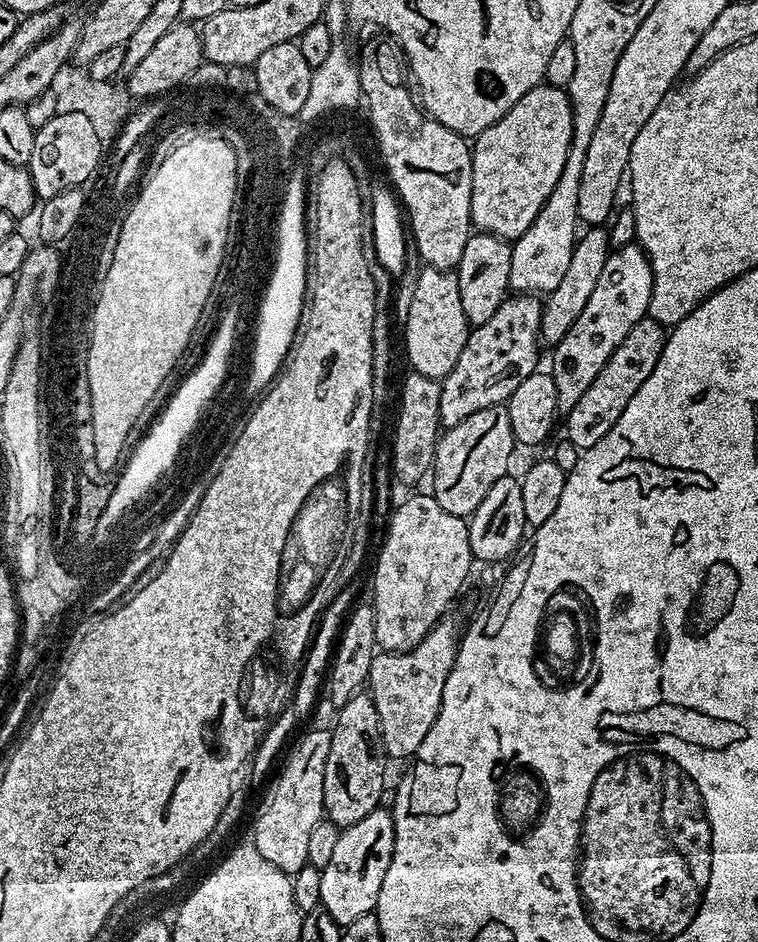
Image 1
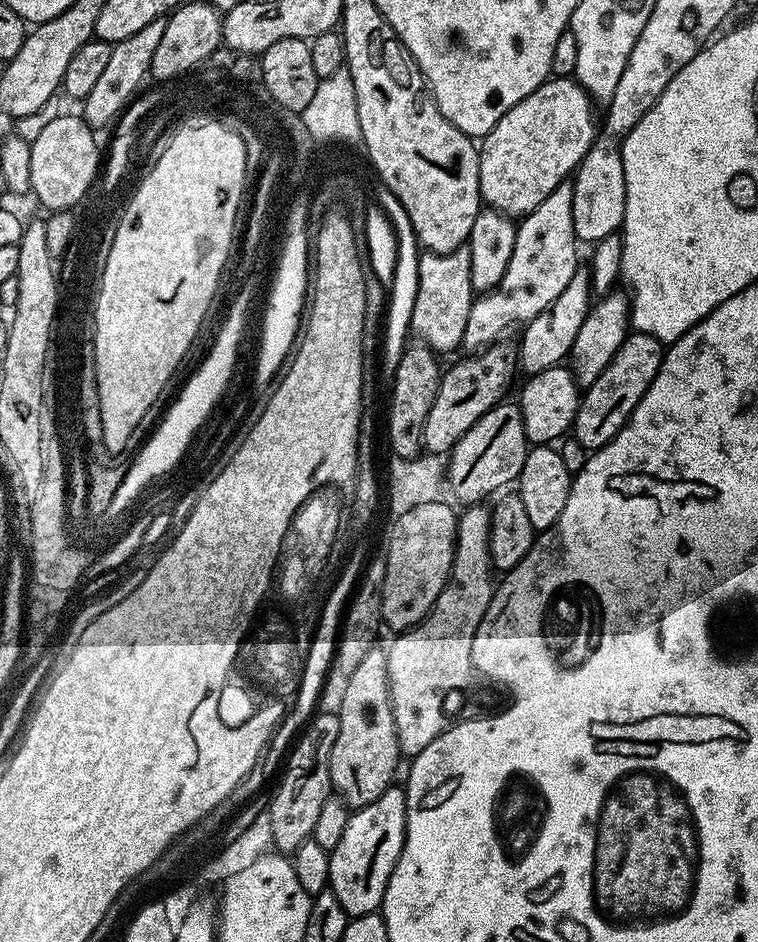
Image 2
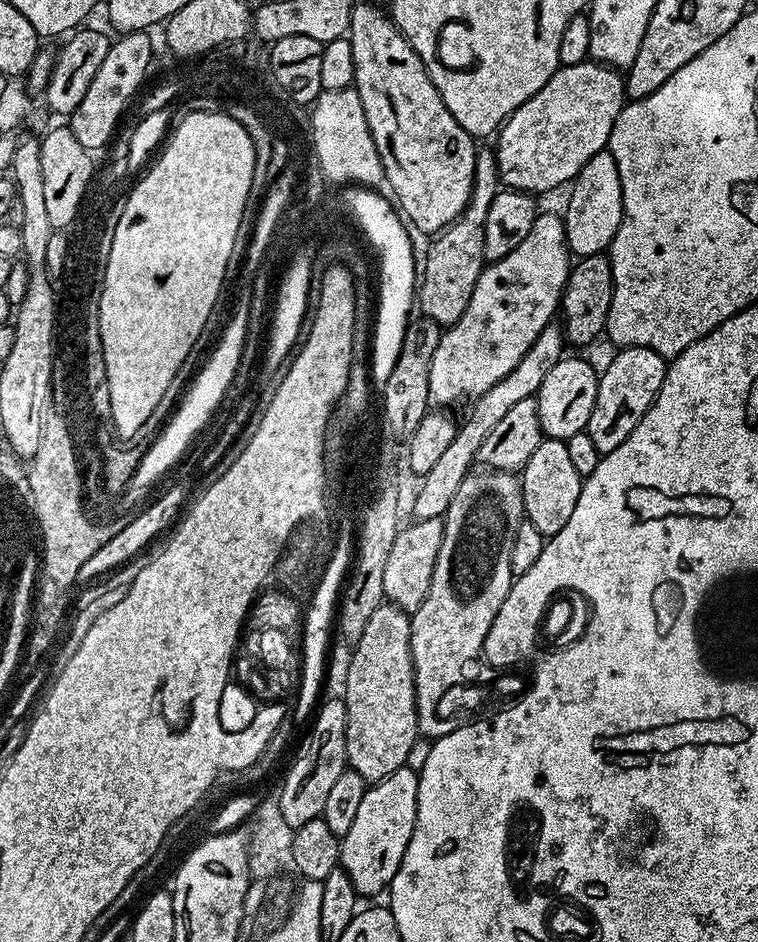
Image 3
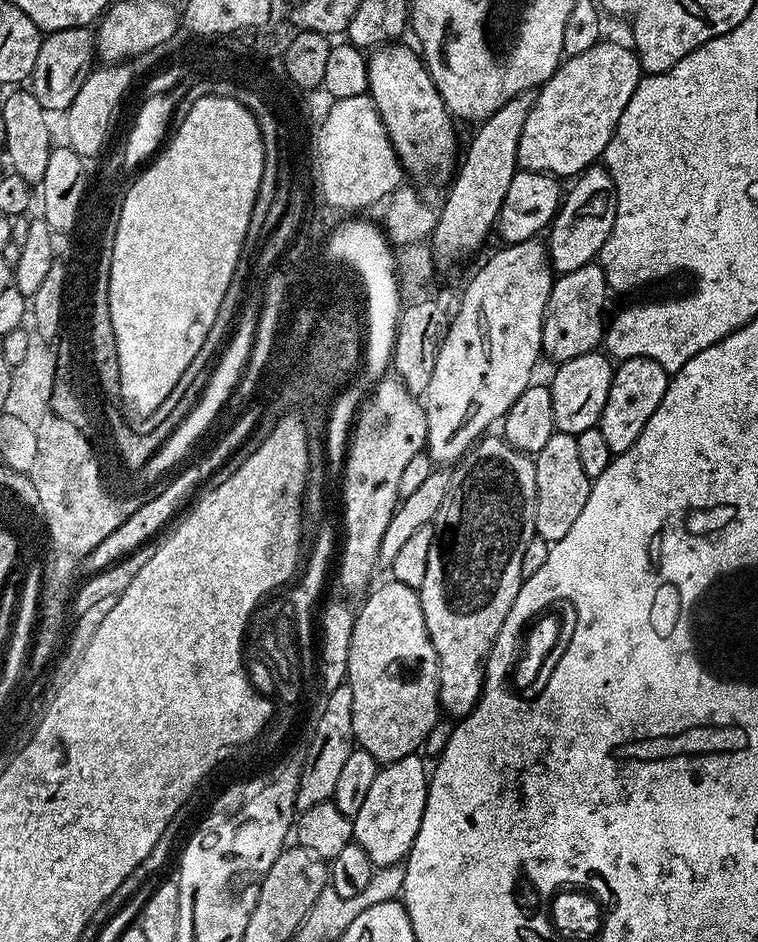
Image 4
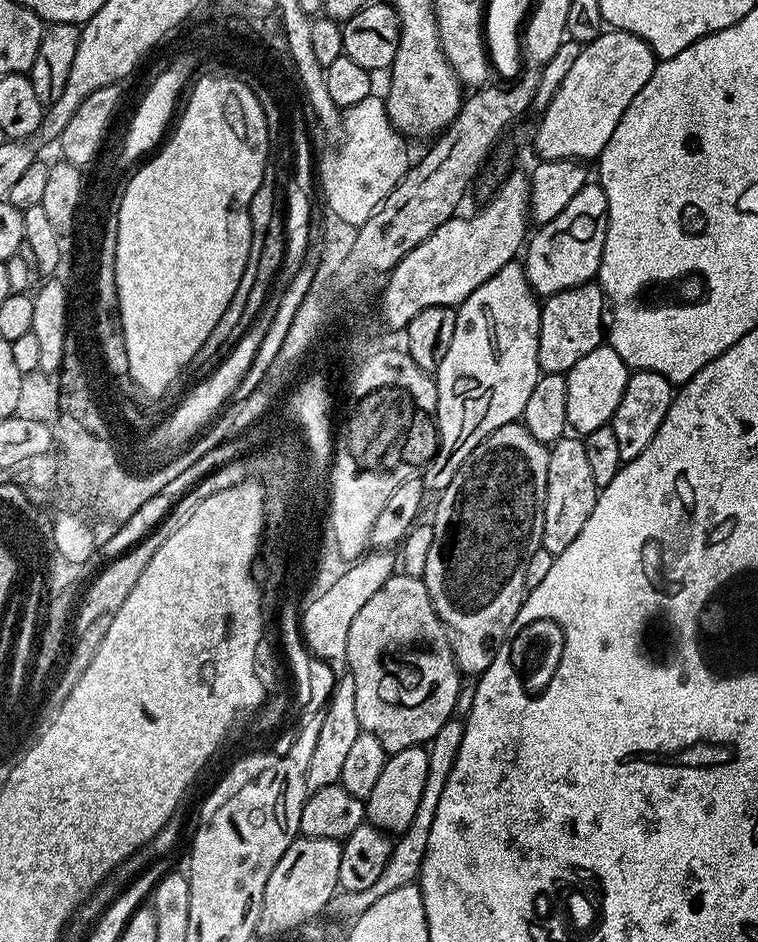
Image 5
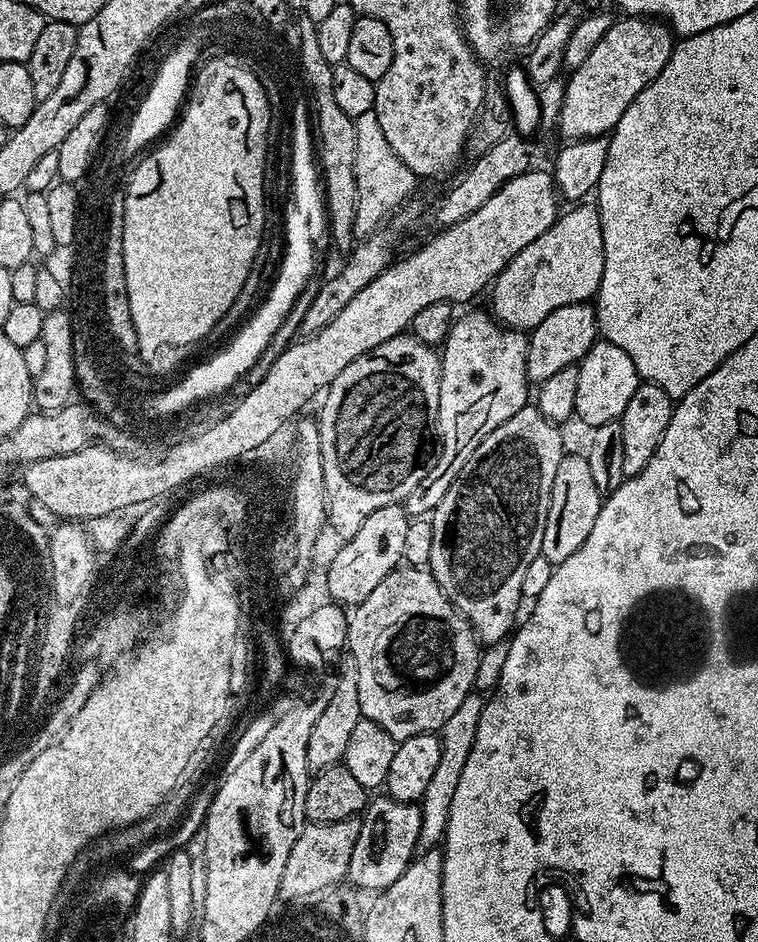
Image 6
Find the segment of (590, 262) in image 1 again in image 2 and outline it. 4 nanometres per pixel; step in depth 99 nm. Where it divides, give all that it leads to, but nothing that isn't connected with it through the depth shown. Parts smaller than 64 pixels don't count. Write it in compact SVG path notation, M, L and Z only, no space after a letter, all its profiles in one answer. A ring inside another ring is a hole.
M584 266L577 267L574 278L570 278L566 290L562 290L562 294L554 298L552 305L542 310L542 314L538 314L529 324L523 325L519 333L521 336L520 344L518 343L518 364L522 372L524 370L525 377L563 365L572 356L572 347L578 330L581 329L582 322L586 321L593 300L589 269Z

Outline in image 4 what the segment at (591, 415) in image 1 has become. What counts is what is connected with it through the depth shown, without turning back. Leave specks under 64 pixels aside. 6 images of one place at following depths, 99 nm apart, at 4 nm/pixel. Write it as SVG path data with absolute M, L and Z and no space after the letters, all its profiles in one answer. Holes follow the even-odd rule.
M635 356L629 360L621 360L615 365L610 382L610 394L606 394L606 406L600 415L599 428L613 454L630 450L642 434L646 422L650 422L650 414L658 410L658 402L662 402L662 394L666 394L670 373L658 362L645 356Z

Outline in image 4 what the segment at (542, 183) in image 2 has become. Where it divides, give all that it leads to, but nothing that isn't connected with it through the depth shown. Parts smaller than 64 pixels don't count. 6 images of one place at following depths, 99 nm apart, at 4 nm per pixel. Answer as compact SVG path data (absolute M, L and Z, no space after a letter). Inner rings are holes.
M608 38L601 39L600 43L590 46L590 50L567 57L555 74L540 85L534 106L530 114L526 114L522 138L518 138L518 165L523 171L548 172L557 178L575 178L603 157L618 126L618 118L622 118L622 110L626 110L626 102L630 102L642 75L639 56L625 44L615 44Z

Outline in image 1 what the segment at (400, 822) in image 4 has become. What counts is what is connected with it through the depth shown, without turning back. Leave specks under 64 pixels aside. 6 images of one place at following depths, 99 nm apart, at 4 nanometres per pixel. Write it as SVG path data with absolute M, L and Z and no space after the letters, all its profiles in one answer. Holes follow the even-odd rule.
M384 806L366 814L362 822L354 822L354 826L341 831L330 862L326 862L326 866L319 869L319 907L326 909L336 924L347 926L358 922L358 918L375 913L378 890L382 890L382 878L386 878L386 870L394 854L395 837L394 818L391 811Z

